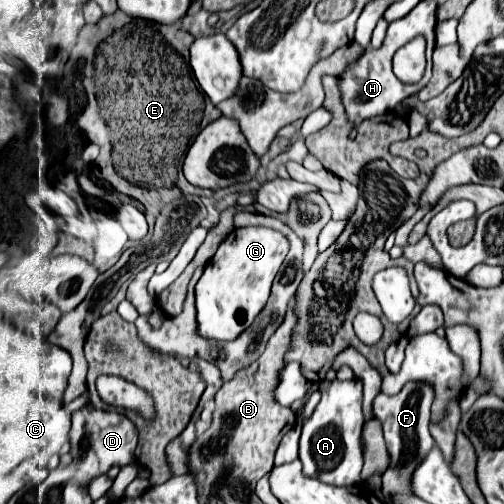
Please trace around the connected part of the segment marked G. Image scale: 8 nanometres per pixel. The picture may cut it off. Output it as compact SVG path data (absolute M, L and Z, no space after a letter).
M265 226L235 228L219 246L217 254L205 266L197 282L197 322L205 338L235 340L245 328L251 326L255 316L269 300L271 284L289 252L285 234Z

